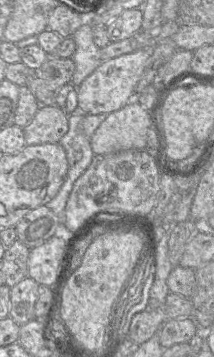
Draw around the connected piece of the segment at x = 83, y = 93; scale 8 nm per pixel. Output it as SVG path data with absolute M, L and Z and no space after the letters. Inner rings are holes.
M140 49L102 61L96 70L77 87L78 111L86 114L109 114L135 98L135 87L142 77L152 49Z

